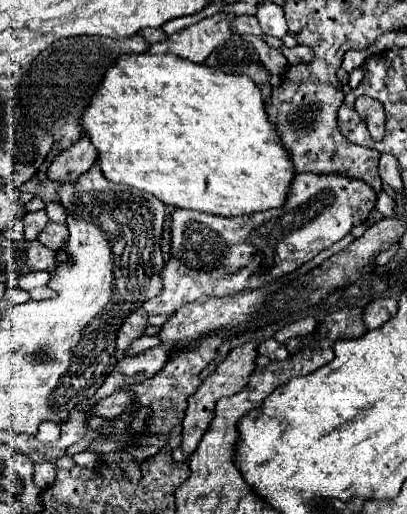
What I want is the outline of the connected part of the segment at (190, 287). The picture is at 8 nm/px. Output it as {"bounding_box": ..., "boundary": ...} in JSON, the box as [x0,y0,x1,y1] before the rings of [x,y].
{"bounding_box":[144,174,376,314],"boundary":[[[296,174],[284,206],[276,210],[264,210],[260,214],[244,214],[240,218],[216,218],[216,214],[200,214],[196,210],[174,210],[172,220],[172,250],[164,270],[160,272],[164,282],[164,292],[152,302],[144,302],[148,314],[174,314],[188,302],[200,296],[226,296],[244,288],[258,288],[272,278],[290,274],[302,264],[310,262],[316,254],[330,248],[334,242],[342,240],[356,224],[364,222],[374,208],[376,192],[368,188],[362,180],[346,178],[342,174]]]}

